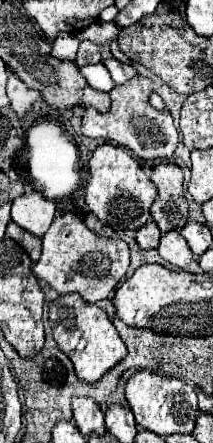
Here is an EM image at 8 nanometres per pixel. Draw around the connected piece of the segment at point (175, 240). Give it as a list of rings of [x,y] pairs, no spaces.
[[[166,232],[162,238],[160,238],[160,246],[158,246],[158,254],[170,262],[174,268],[188,268],[188,264],[192,262],[192,252],[186,244],[186,240],[182,238],[180,232]]]

